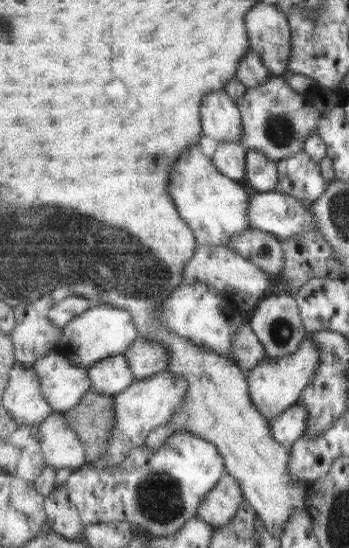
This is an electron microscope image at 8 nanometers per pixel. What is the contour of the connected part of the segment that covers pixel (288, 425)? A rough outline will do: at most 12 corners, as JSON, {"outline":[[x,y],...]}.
{"outline":[[296,403],[272,420],[278,440],[292,446],[307,434],[311,410]]}

